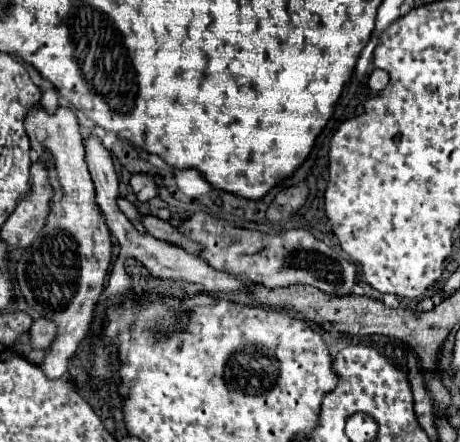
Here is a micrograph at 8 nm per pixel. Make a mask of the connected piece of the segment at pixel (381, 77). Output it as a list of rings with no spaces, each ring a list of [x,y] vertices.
[[[376,68],[372,74],[370,74],[370,78],[368,78],[368,84],[370,84],[370,88],[374,90],[374,92],[382,92],[386,86],[388,86],[388,74],[386,74],[386,70],[380,70],[380,68]]]

